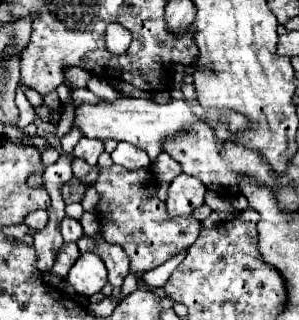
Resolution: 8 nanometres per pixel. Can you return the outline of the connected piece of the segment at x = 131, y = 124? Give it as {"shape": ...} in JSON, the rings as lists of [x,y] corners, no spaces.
{"shape":[[[117,98],[113,102],[99,102],[99,104],[81,104],[75,108],[73,126],[81,130],[85,138],[97,138],[97,140],[117,140],[117,142],[129,142],[139,148],[143,148],[151,162],[157,160],[161,154],[161,142],[169,136],[175,136],[177,132],[187,130],[193,122],[199,122],[197,116],[193,116],[191,108],[183,100],[171,100],[167,104],[157,104],[153,100],[145,98]]]}

